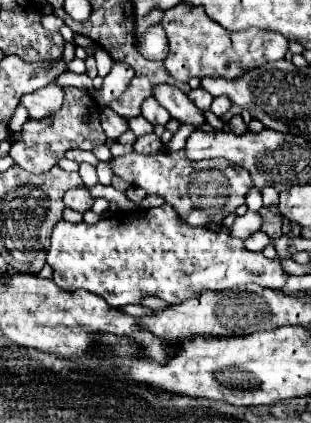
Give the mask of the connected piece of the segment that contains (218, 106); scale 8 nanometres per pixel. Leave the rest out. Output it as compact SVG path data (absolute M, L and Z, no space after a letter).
M219 96L219 98L215 98L213 104L211 104L211 112L213 112L215 116L223 116L223 114L227 114L229 110L231 110L231 100L227 100L227 96Z

